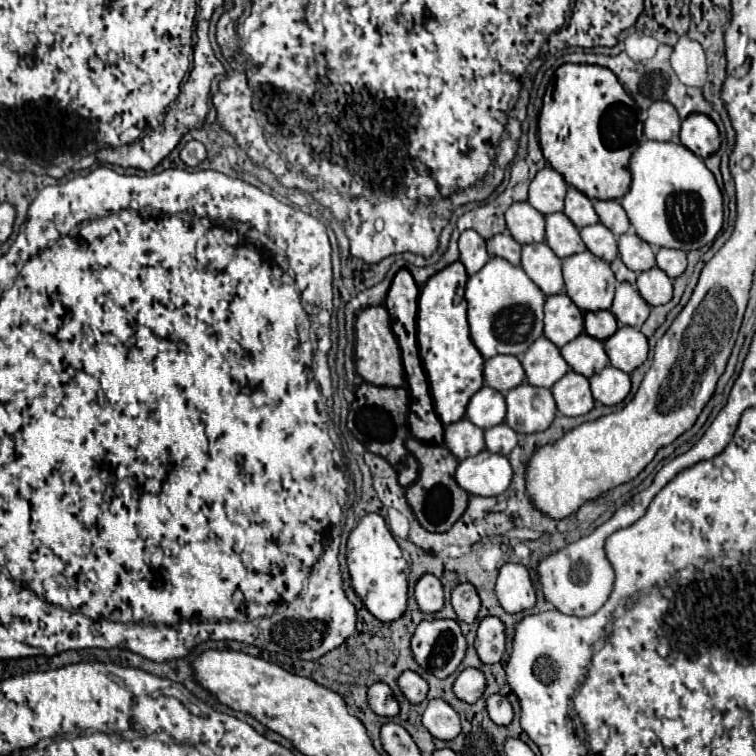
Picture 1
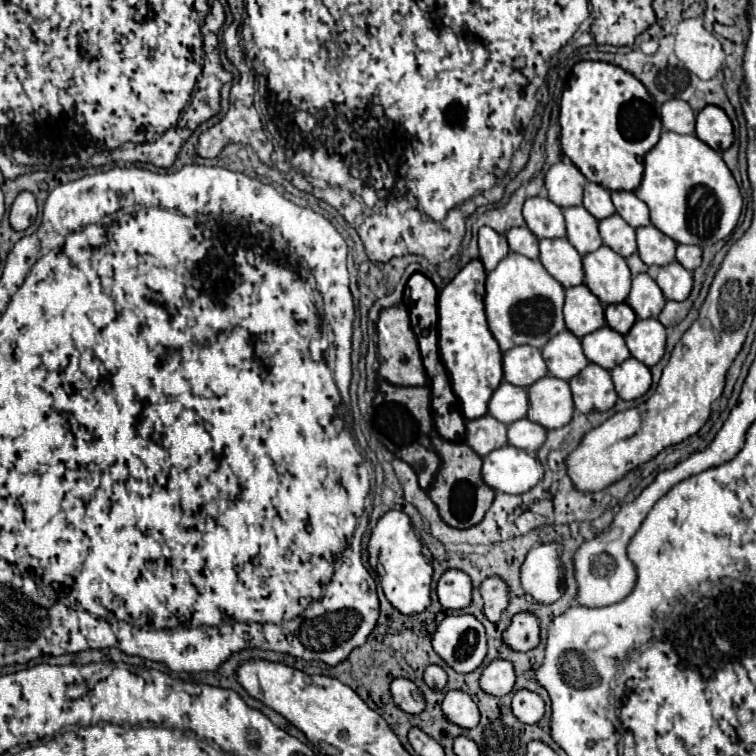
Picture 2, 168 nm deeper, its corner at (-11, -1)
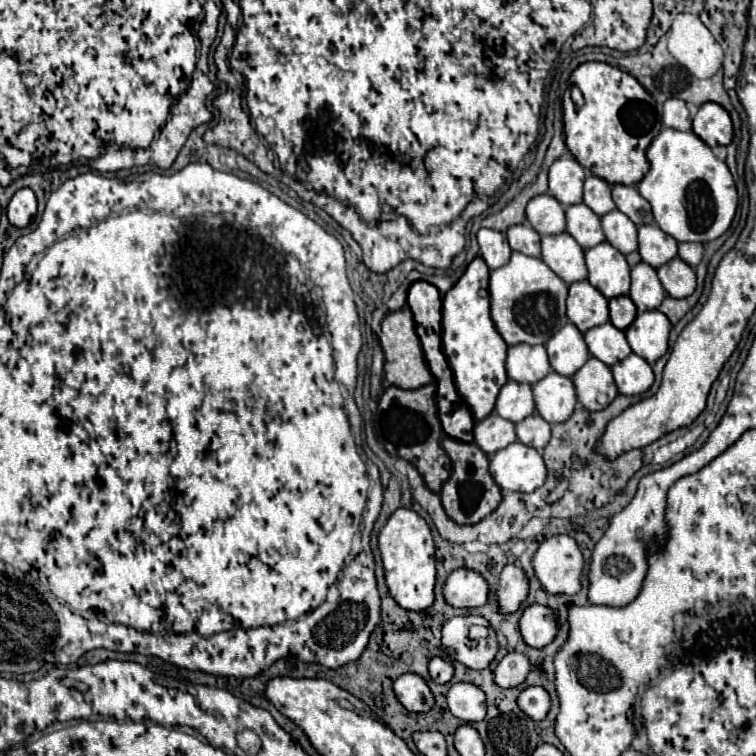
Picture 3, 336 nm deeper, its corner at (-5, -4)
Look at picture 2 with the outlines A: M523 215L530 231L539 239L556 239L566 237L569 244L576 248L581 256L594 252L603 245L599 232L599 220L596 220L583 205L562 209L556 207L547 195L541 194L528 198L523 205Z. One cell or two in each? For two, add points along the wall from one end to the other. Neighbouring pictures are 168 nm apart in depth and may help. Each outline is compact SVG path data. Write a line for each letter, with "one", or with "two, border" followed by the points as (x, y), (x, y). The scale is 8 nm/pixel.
A: two, border (563, 209), (562, 214), (566, 236)

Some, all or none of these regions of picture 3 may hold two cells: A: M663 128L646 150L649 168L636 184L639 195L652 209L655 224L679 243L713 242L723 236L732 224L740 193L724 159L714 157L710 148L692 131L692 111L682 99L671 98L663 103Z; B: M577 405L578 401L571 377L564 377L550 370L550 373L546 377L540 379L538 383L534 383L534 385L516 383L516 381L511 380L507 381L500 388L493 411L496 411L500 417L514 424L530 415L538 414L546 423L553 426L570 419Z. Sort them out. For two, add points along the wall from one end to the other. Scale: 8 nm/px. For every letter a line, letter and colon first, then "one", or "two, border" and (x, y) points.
A: two, border (664, 127), (678, 130), (691, 130)
B: two, border (531, 385), (533, 399), (535, 413)

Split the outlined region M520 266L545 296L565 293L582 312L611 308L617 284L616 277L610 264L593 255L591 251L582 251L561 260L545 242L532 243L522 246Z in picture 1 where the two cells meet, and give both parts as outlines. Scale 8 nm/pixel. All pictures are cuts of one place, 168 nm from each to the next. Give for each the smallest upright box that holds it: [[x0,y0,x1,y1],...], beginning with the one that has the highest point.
[[520,242,564,296],[562,251,616,312]]

